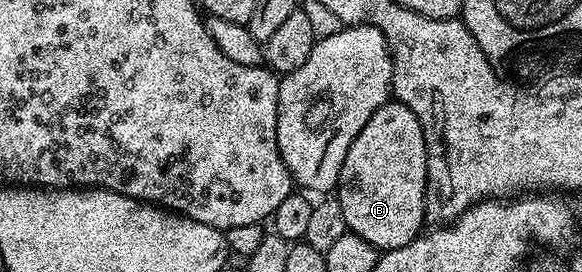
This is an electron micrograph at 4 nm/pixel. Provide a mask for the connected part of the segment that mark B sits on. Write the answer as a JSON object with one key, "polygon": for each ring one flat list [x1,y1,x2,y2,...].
{"polygon":[[395,102,384,104,373,114,370,122,362,126,358,138,350,142,350,150,346,150,346,162,342,162,340,183,334,189,334,196,340,201,342,218,346,218,348,231,358,234,358,238,366,238,366,242,370,242,381,253,393,252,396,248,406,246,421,235,425,227,424,195,427,189,428,151,422,126,414,110]]}

